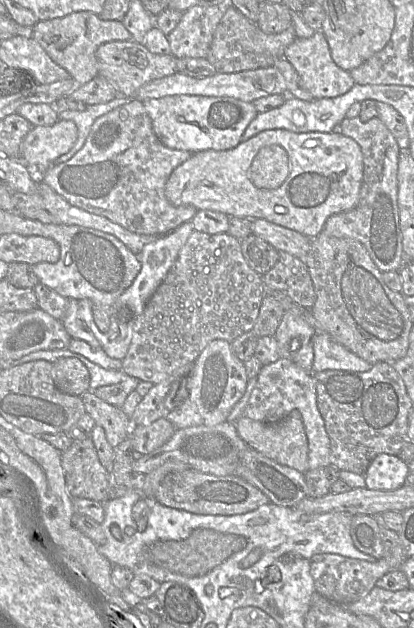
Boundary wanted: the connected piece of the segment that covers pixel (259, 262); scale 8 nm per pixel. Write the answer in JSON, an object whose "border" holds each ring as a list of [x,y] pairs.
{"border":[[[255,235],[240,240],[242,254],[248,265],[263,276],[279,260],[282,254],[270,243]]]}

